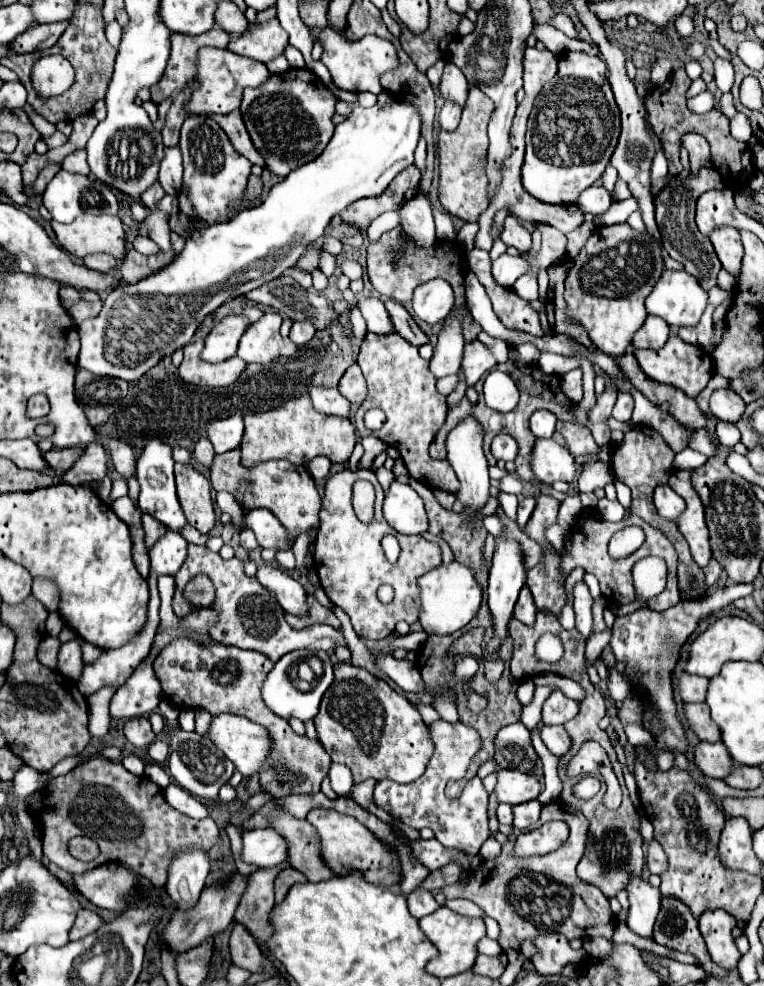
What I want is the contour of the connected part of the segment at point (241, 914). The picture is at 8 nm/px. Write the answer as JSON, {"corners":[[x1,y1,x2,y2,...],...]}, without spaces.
{"corners":[[281,863,273,869,259,869,247,877,247,887,235,911,235,921,245,925,251,935,261,935,261,941,267,941,271,927,267,923,267,913,273,909,273,879,289,863]]}

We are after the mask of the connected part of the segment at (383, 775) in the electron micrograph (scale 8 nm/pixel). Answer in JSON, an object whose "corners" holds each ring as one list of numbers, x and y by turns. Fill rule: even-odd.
{"corners":[[351,663,335,665,335,681,323,695,319,713,313,721,317,737,333,763,347,765,355,783,365,779,411,783,419,779,435,751,429,729,417,707,395,693,385,681]]}

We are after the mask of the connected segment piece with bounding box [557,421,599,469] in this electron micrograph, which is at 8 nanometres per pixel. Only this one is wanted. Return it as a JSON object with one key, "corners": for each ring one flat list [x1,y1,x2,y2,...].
{"corners":[[557,421,557,431,565,437,565,443,567,443,567,447,569,447,569,451,573,455,587,455,587,457,593,459,593,461,587,461,585,465,581,465,581,469,595,463,597,453,599,453,599,445,595,445,593,435,591,435,591,431,587,427]]}

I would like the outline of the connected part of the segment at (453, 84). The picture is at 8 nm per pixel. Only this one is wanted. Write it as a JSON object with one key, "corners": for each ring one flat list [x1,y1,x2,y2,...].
{"corners":[[447,61,445,69,443,69,443,77,441,77,441,95,445,99,453,99,459,105,465,105,467,101,467,79,463,77,463,73,459,73,459,69,455,65,451,65,451,61]]}

